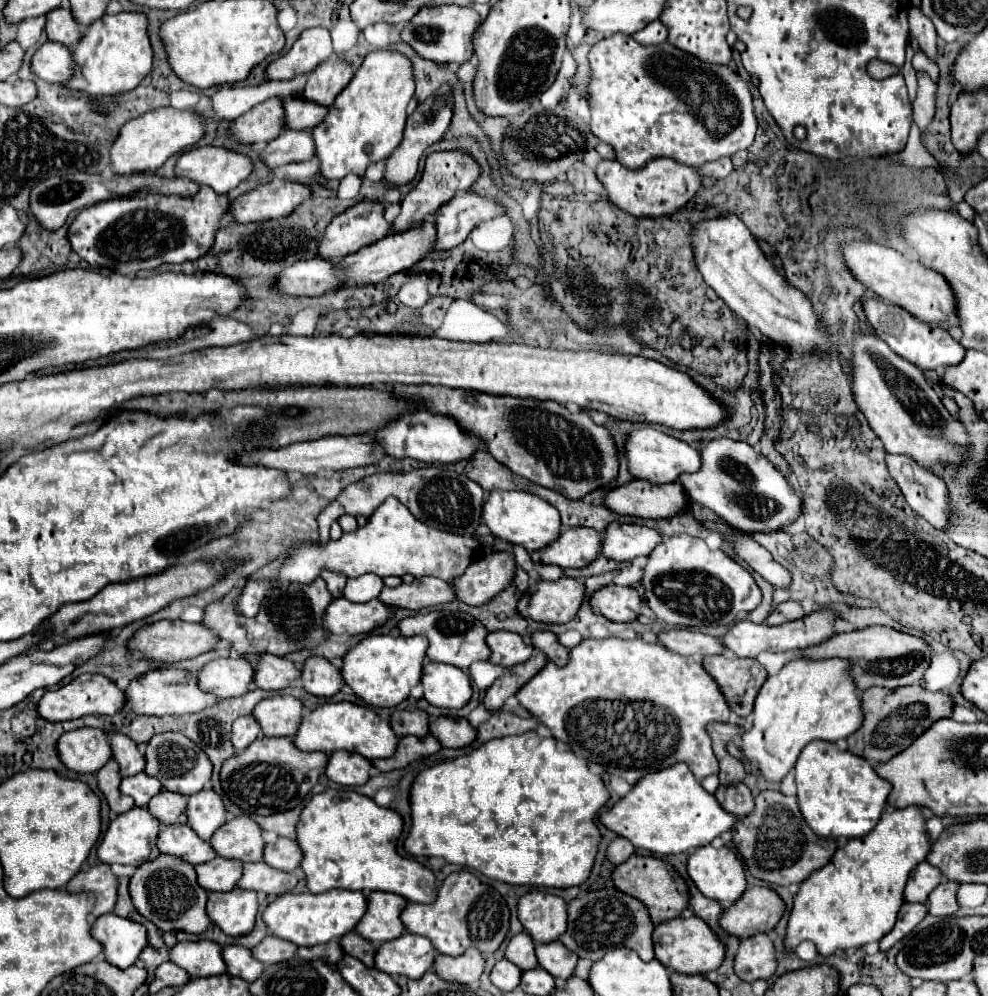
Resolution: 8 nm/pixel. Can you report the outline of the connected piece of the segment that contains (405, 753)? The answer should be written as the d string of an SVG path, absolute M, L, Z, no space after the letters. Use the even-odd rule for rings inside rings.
M406 735L398 741L398 747L394 751L392 757L388 759L374 759L372 765L378 767L378 771L392 771L392 769L400 769L400 767L406 767L408 763L420 759L420 757L426 757L426 755L432 755L440 749L440 743L436 743L436 739L432 739L432 735L426 735L426 737L412 737L412 735Z

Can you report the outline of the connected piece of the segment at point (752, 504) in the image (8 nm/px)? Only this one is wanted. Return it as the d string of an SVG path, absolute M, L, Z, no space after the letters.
M718 437L698 447L702 465L696 473L682 473L682 483L688 499L716 511L726 523L744 533L766 533L776 531L780 525L798 519L802 513L800 499L780 471L754 447L744 441Z

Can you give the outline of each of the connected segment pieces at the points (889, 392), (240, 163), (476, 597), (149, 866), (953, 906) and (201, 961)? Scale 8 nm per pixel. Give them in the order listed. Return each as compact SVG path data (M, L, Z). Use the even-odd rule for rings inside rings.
M866 333L854 337L852 369L854 401L888 453L912 455L912 459L918 459L918 463L928 469L932 469L934 463L958 465L964 459L962 453L966 453L968 445L964 427L946 411L920 369L892 353L892 349L876 335Z
M198 147L180 155L174 175L198 185L212 187L216 193L228 193L248 179L252 161L240 153L222 147Z
M492 553L478 557L468 565L468 569L450 581L456 599L466 605L480 605L498 595L512 581L514 559L506 553Z
M160 855L154 861L142 863L130 877L128 891L136 911L148 921L152 921L160 931L204 933L210 927L208 915L204 915L204 903L208 901L208 891L204 891L196 883L194 867L190 863L184 863L182 859Z
M942 881L930 895L928 895L928 913L930 915L954 915L958 911L958 903L956 903L956 891L958 891L958 883L952 881Z
M180 941L170 949L170 961L182 967L192 977L210 977L224 973L224 959L220 959L222 947L216 947L212 941Z

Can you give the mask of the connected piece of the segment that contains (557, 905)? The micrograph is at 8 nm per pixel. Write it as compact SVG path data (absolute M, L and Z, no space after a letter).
M530 891L518 899L518 919L534 943L552 943L564 933L566 901L550 893Z

